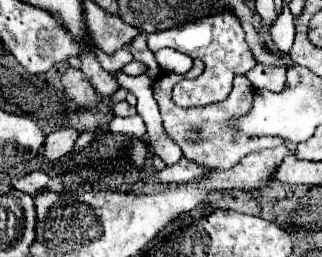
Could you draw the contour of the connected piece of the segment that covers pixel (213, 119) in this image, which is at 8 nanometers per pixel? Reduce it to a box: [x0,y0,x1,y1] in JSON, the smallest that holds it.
[153,59,291,169]

